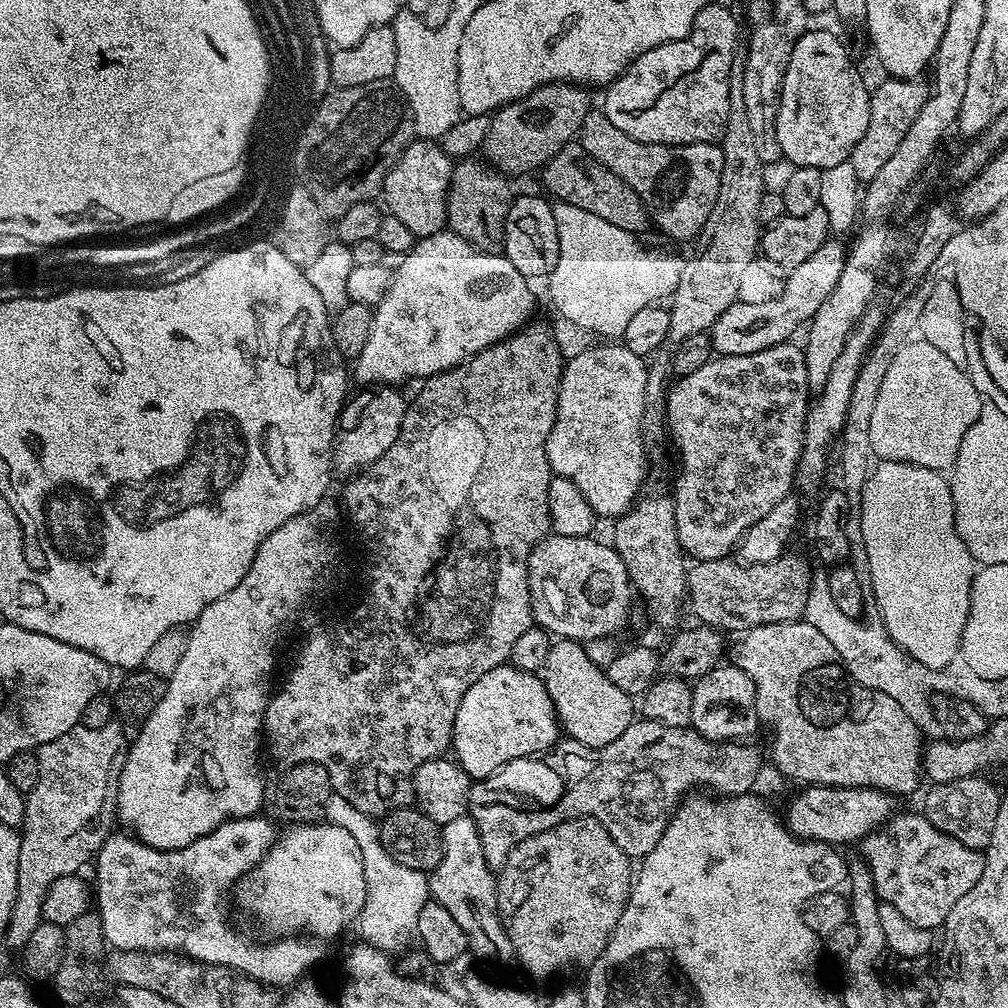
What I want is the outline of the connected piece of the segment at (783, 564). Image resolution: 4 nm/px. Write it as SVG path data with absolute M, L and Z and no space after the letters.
M781 554L776 560L772 560L768 564L742 564L732 558L721 558L718 560L697 560L687 569L687 589L686 589L686 608L692 611L695 618L701 625L708 625L712 628L724 629L730 627L732 619L741 620L744 626L755 626L758 624L777 624L778 622L786 622L787 620L799 620L803 617L804 607L806 606L806 598L808 591L812 585L813 569L808 569L808 564L800 556L788 556L789 554Z

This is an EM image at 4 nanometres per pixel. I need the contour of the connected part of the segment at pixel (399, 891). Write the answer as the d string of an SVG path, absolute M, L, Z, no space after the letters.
M333 795L326 816L331 823L342 826L342 830L346 830L350 838L354 838L354 842L358 842L358 850L362 854L366 878L366 902L358 914L367 920L377 920L383 924L416 924L418 914L422 914L422 906L430 900L428 876L394 862L394 858L390 858L390 854L386 854L382 846L377 821L350 806L346 798Z

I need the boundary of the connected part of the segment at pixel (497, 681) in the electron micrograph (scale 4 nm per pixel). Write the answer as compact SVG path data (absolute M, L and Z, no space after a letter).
M505 662L489 667L466 690L454 718L450 748L456 751L454 759L469 778L488 778L513 760L544 754L540 752L555 742L556 732L558 736L556 711L543 679Z

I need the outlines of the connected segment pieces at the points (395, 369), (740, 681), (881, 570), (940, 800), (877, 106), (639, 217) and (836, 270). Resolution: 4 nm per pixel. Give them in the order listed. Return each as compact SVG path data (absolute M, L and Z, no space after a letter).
M450 230L417 239L412 249L394 268L392 284L372 313L370 338L362 346L362 354L354 357L354 376L364 386L403 385L403 380L427 378L445 372L477 356L491 344L505 340L529 323L536 300L529 281L503 254L480 252L470 242Z
M721 663L692 684L690 727L708 740L743 741L758 725L754 682L735 663Z
M880 460L879 463L877 463L875 467L868 472L867 480L864 483L864 488L858 493L858 500L860 500L860 540L862 543L864 543L864 560L866 563L868 563L868 576L866 572L866 580L870 585L871 599L873 596L873 598L876 599L877 606L880 607L880 616L882 619L884 619L884 628L886 631L888 631L889 638L892 639L902 651L909 652L909 654L912 655L918 663L925 664L926 667L932 668L931 670L947 669L949 667L948 663L950 663L954 658L957 659L960 651L960 639L962 638L964 627L968 621L968 607L970 606L970 598L972 597L972 577L974 575L974 561L972 555L970 554L970 550L966 550L966 544L962 542L962 538L956 529L956 515L954 514L954 502L952 501L951 484L949 484L947 479L945 479L945 477L941 475L941 473L935 468L923 468L922 466L914 466L913 464L903 464L897 460Z
M974 775L945 784L932 784L924 796L922 815L931 824L938 826L938 830L950 834L952 838L958 838L962 846L984 850L993 837L994 822L997 821L1002 792L990 781L980 779L979 775Z
M884 78L877 88L870 92L870 122L866 122L866 134L854 146L850 162L854 166L854 174L858 174L861 182L867 182L882 170L882 165L898 150L906 130L910 130L914 118L918 118L918 110L926 102L930 84L927 79L898 80Z
M579 142L570 143L562 150L558 150L558 154L554 154L543 164L538 175L544 183L543 191L547 195L552 194L555 201L586 210L587 213L595 214L598 218L610 222L611 225L618 226L619 229L640 234L647 222L648 224L650 222L644 210L645 205L637 192L632 187L626 186L622 178L606 170L606 166L589 158Z
M835 239L825 240L818 250L814 250L814 254L810 254L810 258L806 258L806 262L787 273L780 297L758 305L735 302L729 306L710 329L713 353L716 356L741 356L791 341L795 337L792 335L811 321L818 306L830 298L830 290L838 286L838 274L842 274L846 248Z

